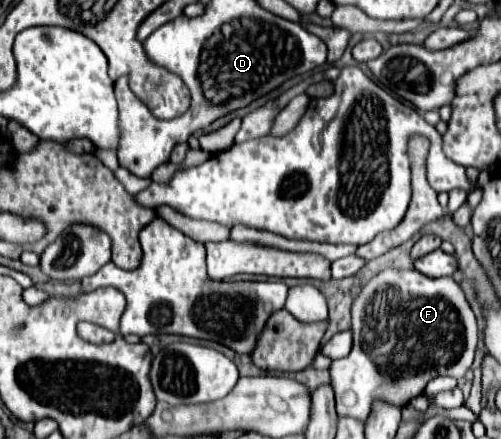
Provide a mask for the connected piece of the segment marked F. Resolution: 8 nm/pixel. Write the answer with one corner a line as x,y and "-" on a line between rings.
388,269
370,279
370,283
362,289
352,305
352,333
354,347
348,357
332,361
330,377
336,389
338,415
354,417
358,421
368,419
376,399
402,407
410,399
424,393
426,383
438,375
462,379
472,367
478,345
478,321
460,285
452,277
430,279
416,269

